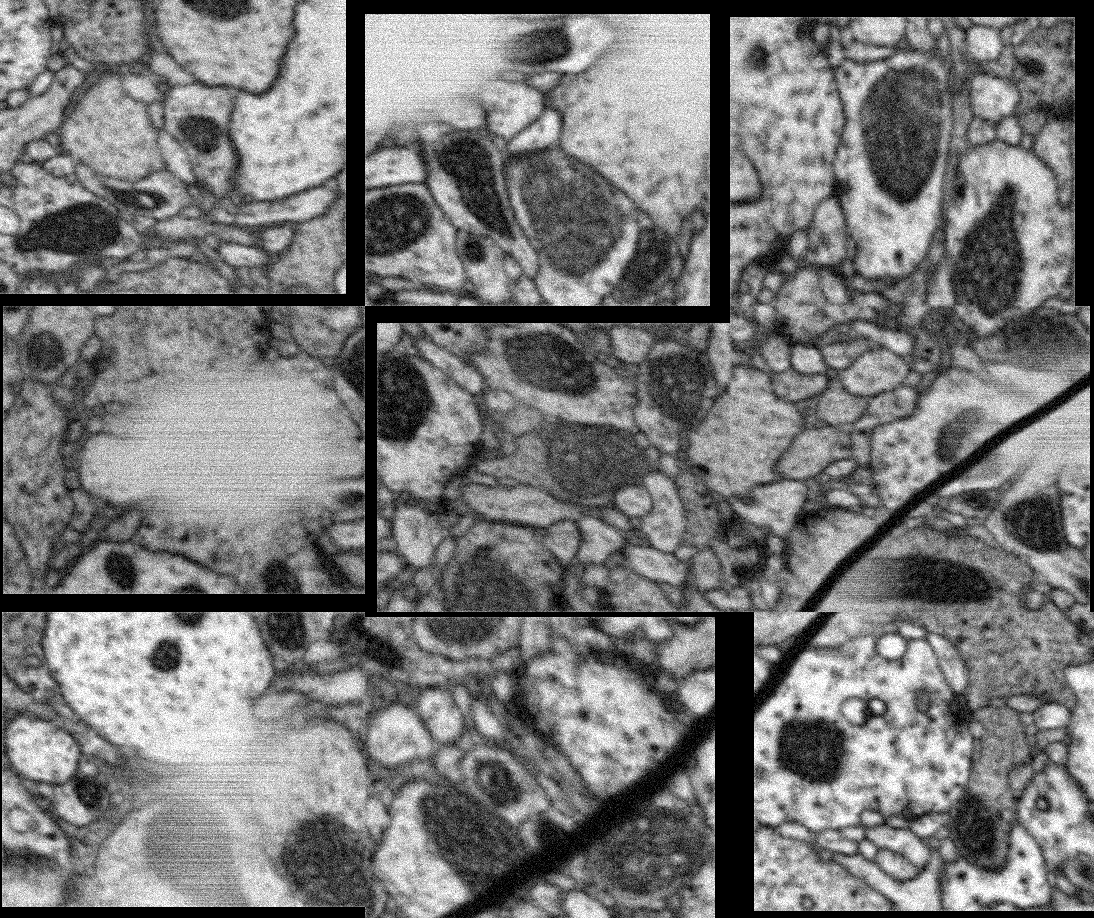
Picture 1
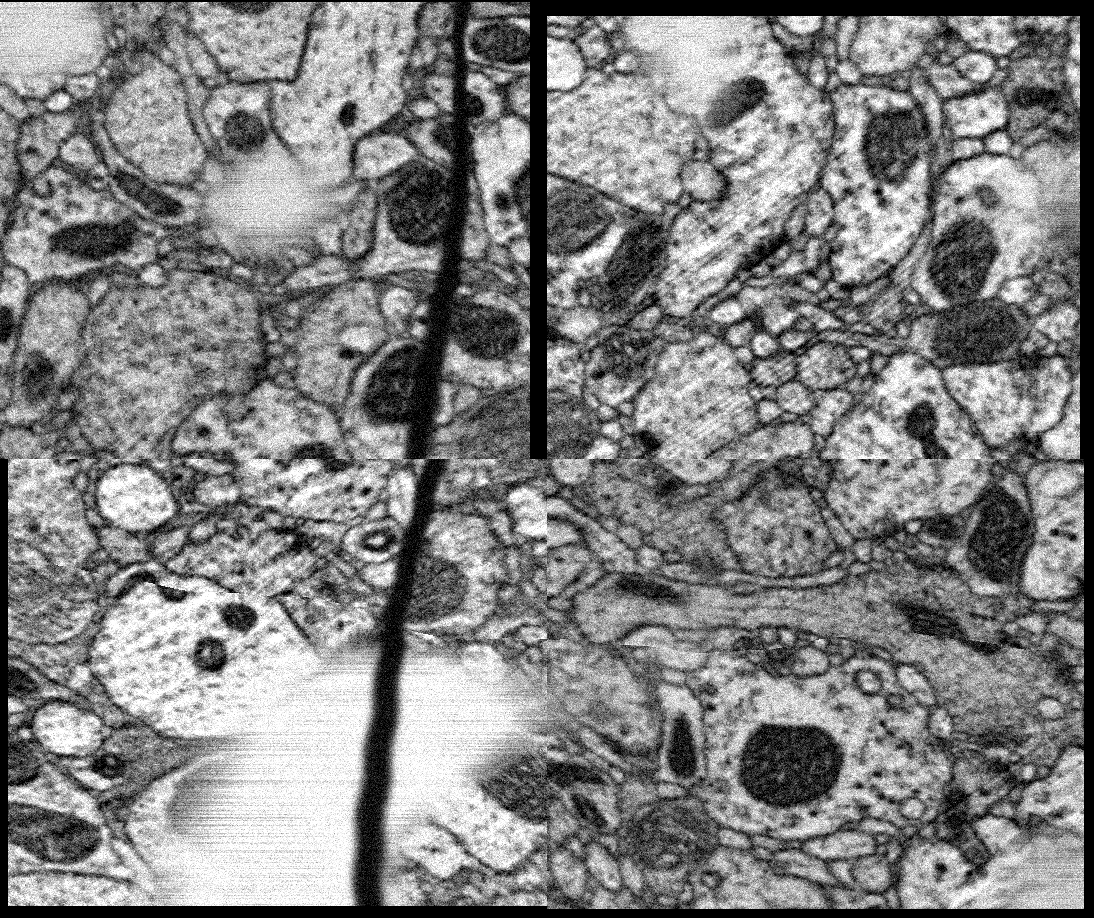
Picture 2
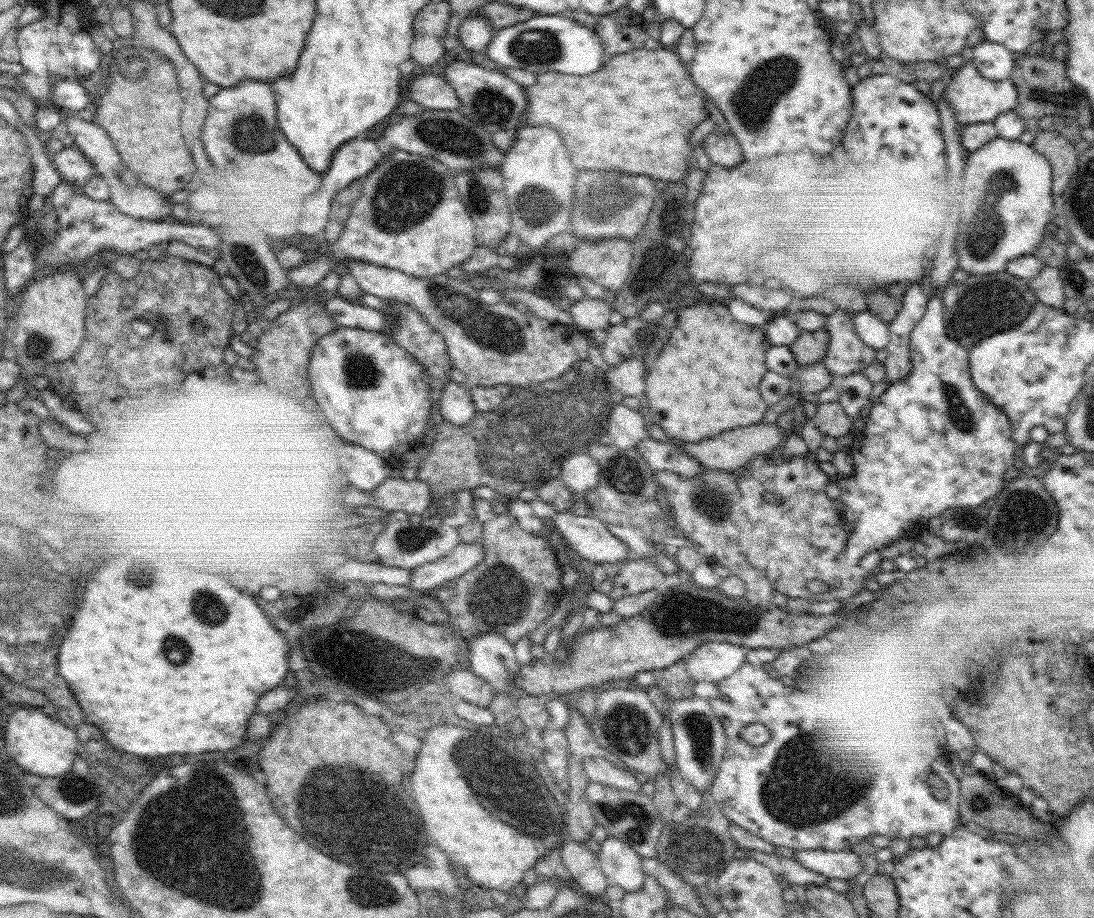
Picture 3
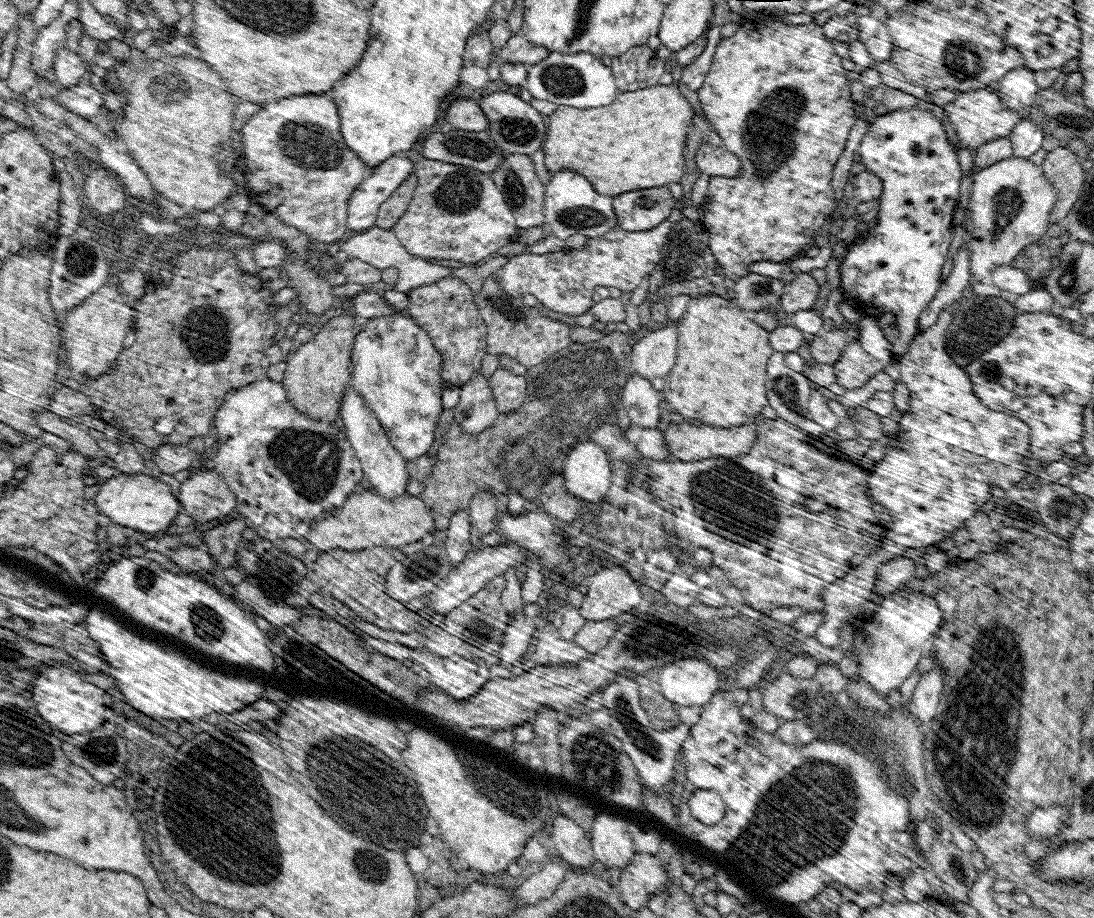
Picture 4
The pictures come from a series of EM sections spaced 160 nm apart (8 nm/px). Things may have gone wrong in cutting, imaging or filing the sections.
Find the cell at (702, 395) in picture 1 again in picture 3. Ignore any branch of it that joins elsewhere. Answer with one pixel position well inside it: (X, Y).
(634, 338)

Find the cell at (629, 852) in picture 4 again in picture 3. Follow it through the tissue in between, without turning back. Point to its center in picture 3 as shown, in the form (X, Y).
(622, 866)

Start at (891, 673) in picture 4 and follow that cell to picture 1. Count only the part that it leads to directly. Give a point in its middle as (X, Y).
(797, 757)

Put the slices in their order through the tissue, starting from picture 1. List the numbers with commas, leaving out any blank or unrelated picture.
1, 2, 3, 4

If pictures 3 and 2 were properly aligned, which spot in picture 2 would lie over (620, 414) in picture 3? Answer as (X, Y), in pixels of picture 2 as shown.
(603, 427)

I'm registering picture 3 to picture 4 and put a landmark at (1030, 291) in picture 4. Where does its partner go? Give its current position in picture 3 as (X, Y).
(1035, 273)

